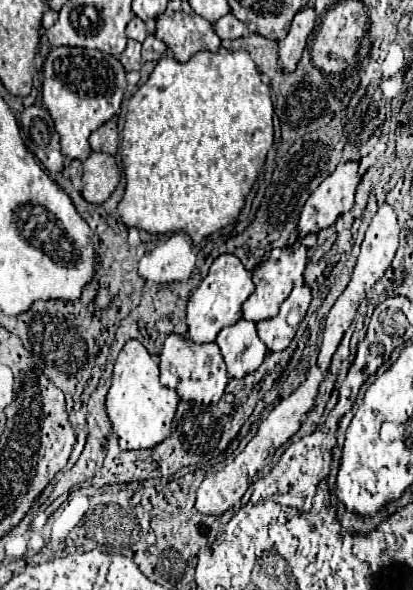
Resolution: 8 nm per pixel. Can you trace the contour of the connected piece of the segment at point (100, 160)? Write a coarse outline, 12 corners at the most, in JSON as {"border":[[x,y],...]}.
{"border":[[111,155],[83,161],[83,197],[103,203],[119,183]]}

